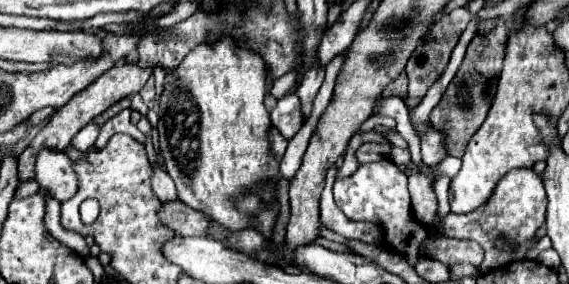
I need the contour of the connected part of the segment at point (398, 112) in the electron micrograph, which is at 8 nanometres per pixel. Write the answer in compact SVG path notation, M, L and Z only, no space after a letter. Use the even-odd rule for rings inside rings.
M386 98L382 102L382 108L380 108L380 114L382 116L390 116L396 120L396 130L406 140L411 151L411 160L416 165L422 164L420 139L416 136L415 130L412 128L412 124L409 118L409 111L404 102L400 98Z

